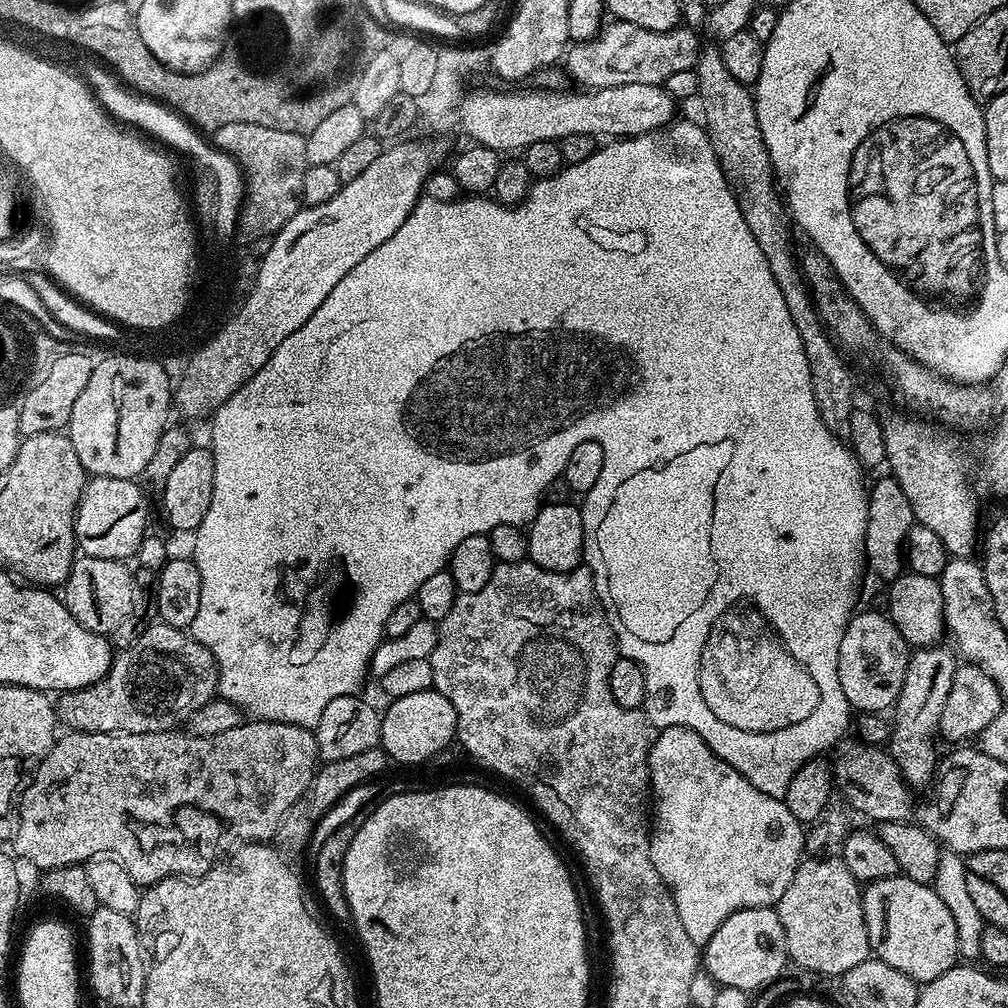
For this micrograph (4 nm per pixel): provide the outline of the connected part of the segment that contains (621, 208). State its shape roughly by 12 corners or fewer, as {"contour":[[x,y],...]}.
{"contour":[[707,131],[425,195],[210,420],[315,729],[602,446],[643,711],[845,739],[865,473]]}

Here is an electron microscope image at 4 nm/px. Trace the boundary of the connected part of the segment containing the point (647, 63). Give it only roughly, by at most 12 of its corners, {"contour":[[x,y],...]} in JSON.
{"contour":[[605,23],[567,49],[585,89],[663,85],[693,70],[702,41],[685,26]]}

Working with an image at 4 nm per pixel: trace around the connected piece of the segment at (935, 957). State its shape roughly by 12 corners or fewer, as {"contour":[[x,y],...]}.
{"contour":[[909,876],[863,889],[868,940],[927,982],[957,967],[954,914]]}

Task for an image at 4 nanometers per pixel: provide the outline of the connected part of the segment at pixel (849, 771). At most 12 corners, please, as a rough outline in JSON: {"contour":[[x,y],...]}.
{"contour":[[845,743],[831,761],[853,813],[908,820],[914,792],[883,747]]}

